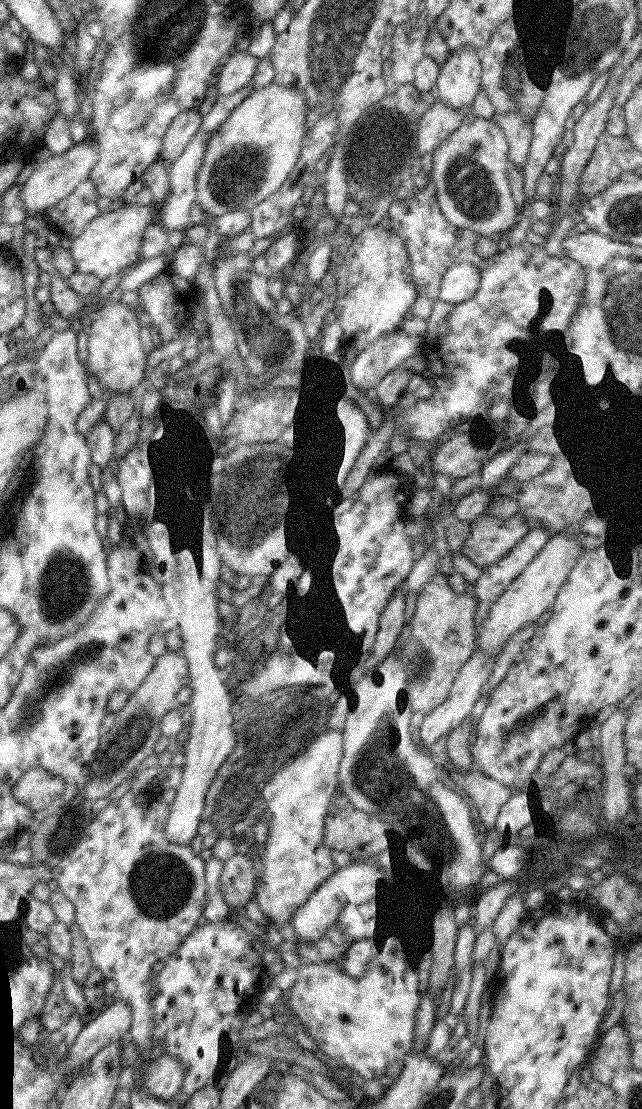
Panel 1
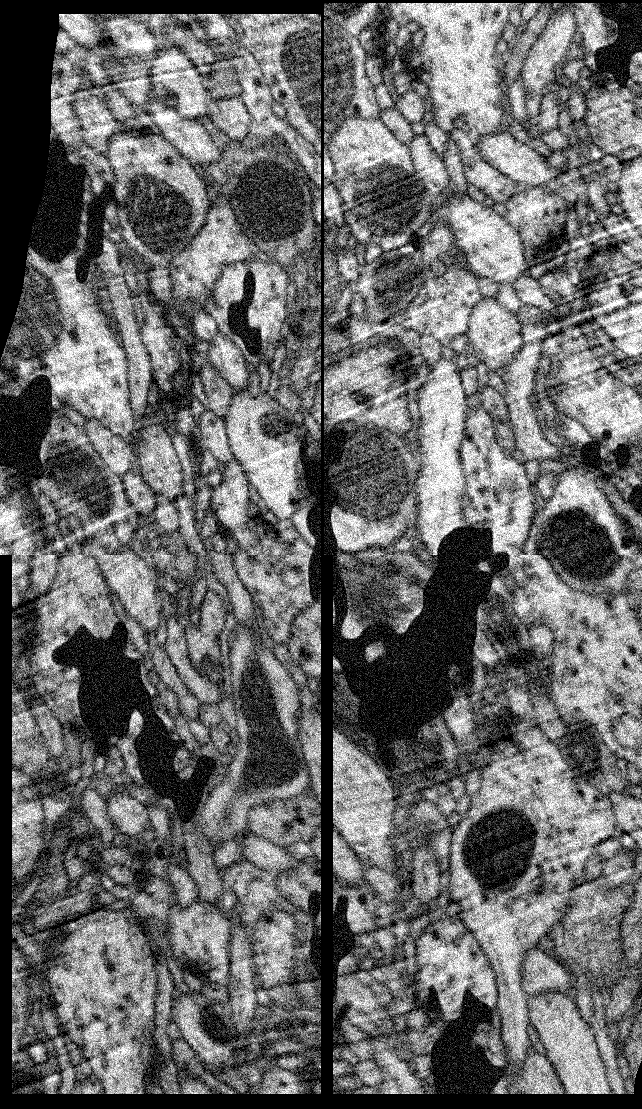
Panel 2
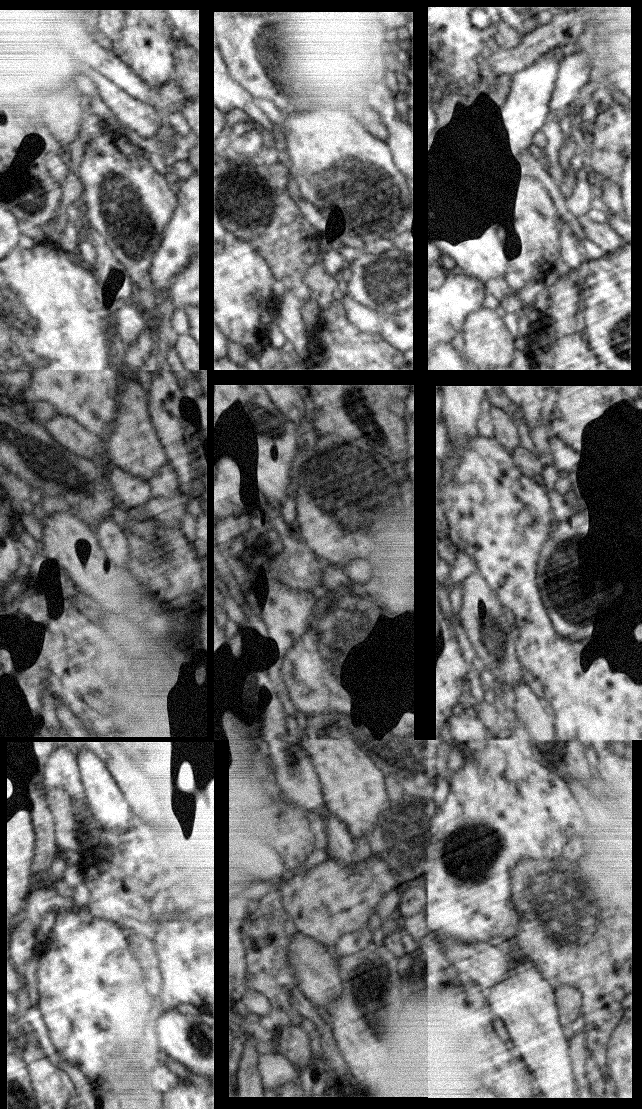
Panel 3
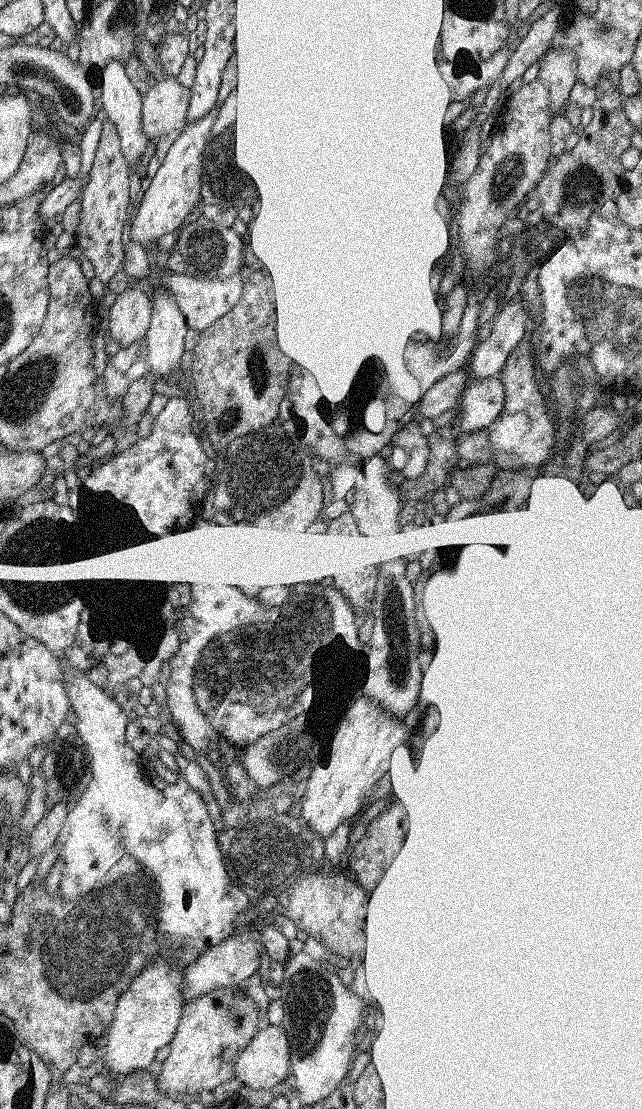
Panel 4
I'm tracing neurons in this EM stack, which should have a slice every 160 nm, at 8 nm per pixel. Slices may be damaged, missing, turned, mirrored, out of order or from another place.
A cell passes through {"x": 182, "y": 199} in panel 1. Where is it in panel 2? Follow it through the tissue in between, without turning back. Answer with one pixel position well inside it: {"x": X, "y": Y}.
{"x": 430, "y": 168}

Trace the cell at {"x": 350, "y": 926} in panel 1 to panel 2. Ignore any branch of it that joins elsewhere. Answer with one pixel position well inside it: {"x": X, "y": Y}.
{"x": 266, "y": 857}

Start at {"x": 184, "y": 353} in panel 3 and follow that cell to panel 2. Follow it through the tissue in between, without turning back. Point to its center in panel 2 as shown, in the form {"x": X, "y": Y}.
{"x": 219, "y": 397}

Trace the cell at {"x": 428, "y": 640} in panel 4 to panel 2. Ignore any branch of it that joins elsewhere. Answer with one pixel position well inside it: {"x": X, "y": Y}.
{"x": 202, "y": 641}

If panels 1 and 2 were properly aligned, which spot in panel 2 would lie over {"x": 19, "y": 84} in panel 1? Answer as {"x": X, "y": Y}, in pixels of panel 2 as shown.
{"x": 579, "y": 88}

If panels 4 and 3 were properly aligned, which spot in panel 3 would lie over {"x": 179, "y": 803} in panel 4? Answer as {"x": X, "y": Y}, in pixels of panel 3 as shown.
{"x": 470, "y": 779}

